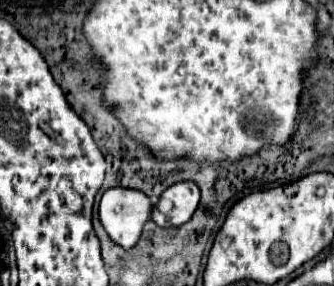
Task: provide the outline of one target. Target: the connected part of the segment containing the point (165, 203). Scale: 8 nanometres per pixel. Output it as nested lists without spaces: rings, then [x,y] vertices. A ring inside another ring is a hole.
[[[180,182],[174,184],[172,188],[166,188],[158,200],[158,204],[152,210],[152,220],[158,226],[170,228],[170,226],[180,226],[188,222],[198,206],[200,200],[200,188],[196,182]]]

